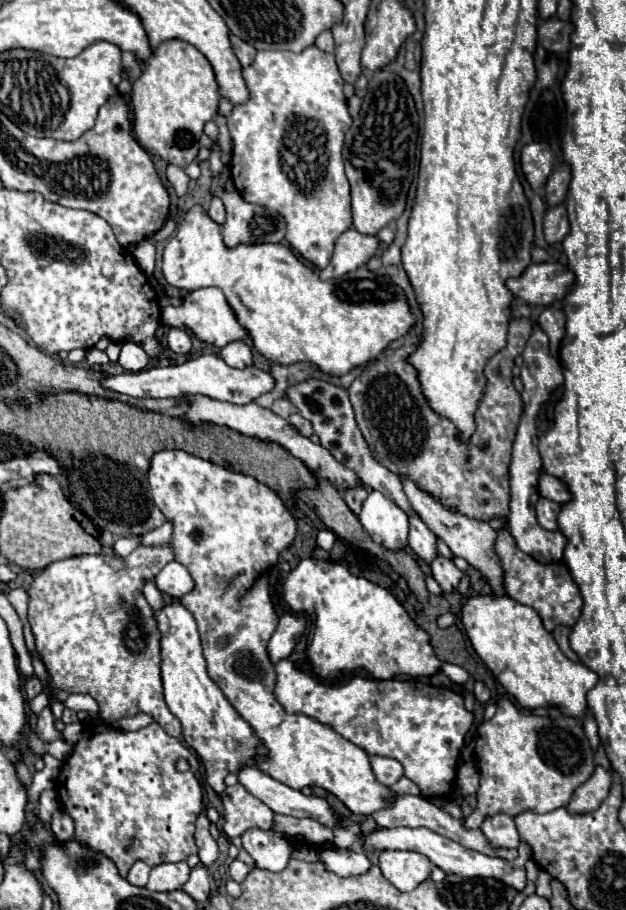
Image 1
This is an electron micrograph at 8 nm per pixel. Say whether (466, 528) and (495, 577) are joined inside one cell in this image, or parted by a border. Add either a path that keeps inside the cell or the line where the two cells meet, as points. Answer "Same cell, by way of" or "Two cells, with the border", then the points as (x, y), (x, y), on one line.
Same cell, by way of (479, 537)

